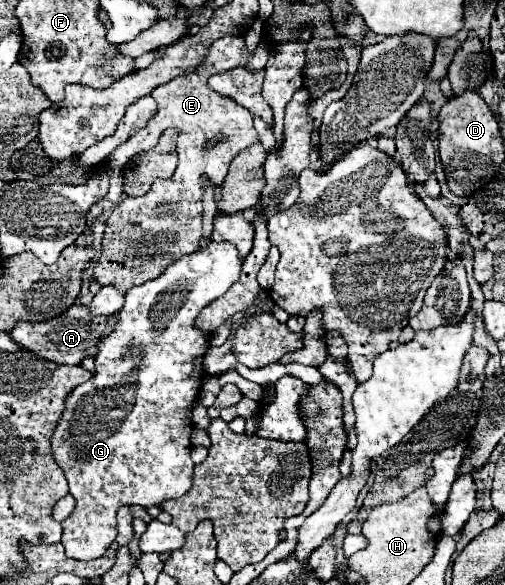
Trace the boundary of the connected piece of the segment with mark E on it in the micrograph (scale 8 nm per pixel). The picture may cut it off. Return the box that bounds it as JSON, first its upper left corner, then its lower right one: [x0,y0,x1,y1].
[93,35,269,293]

